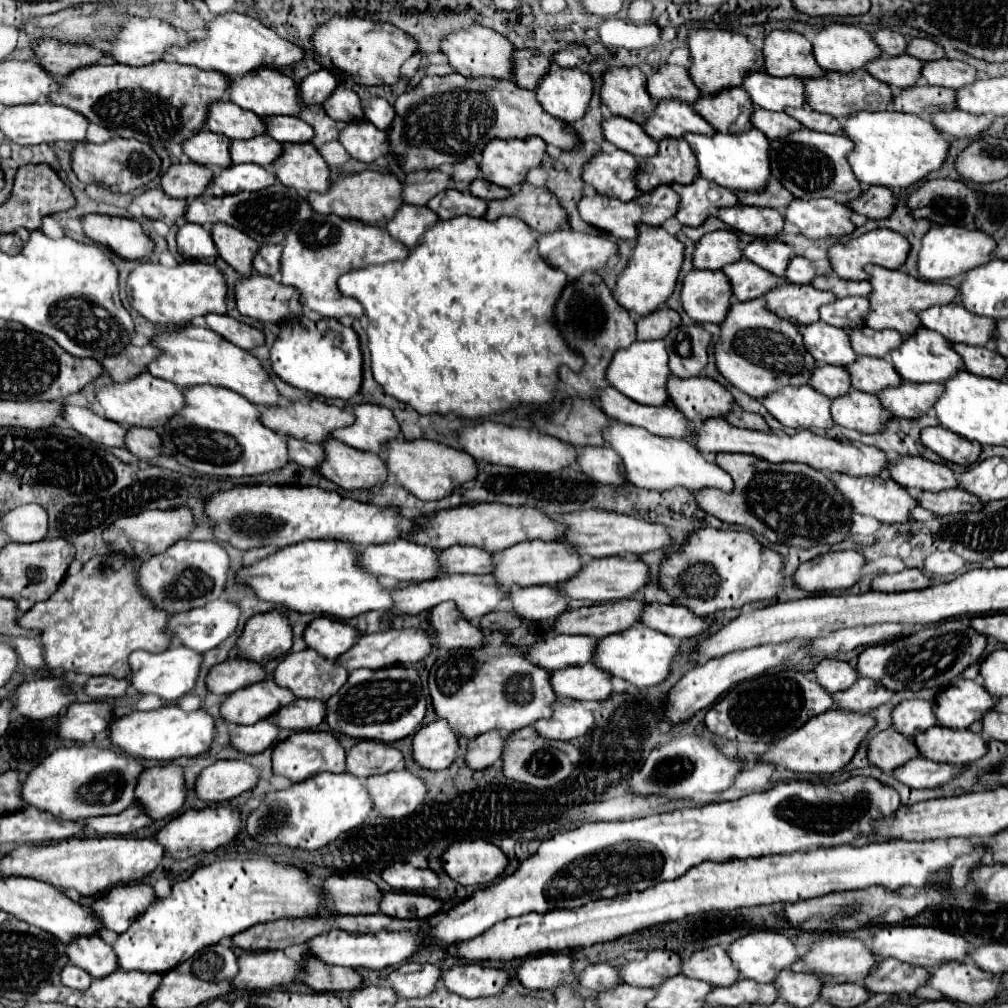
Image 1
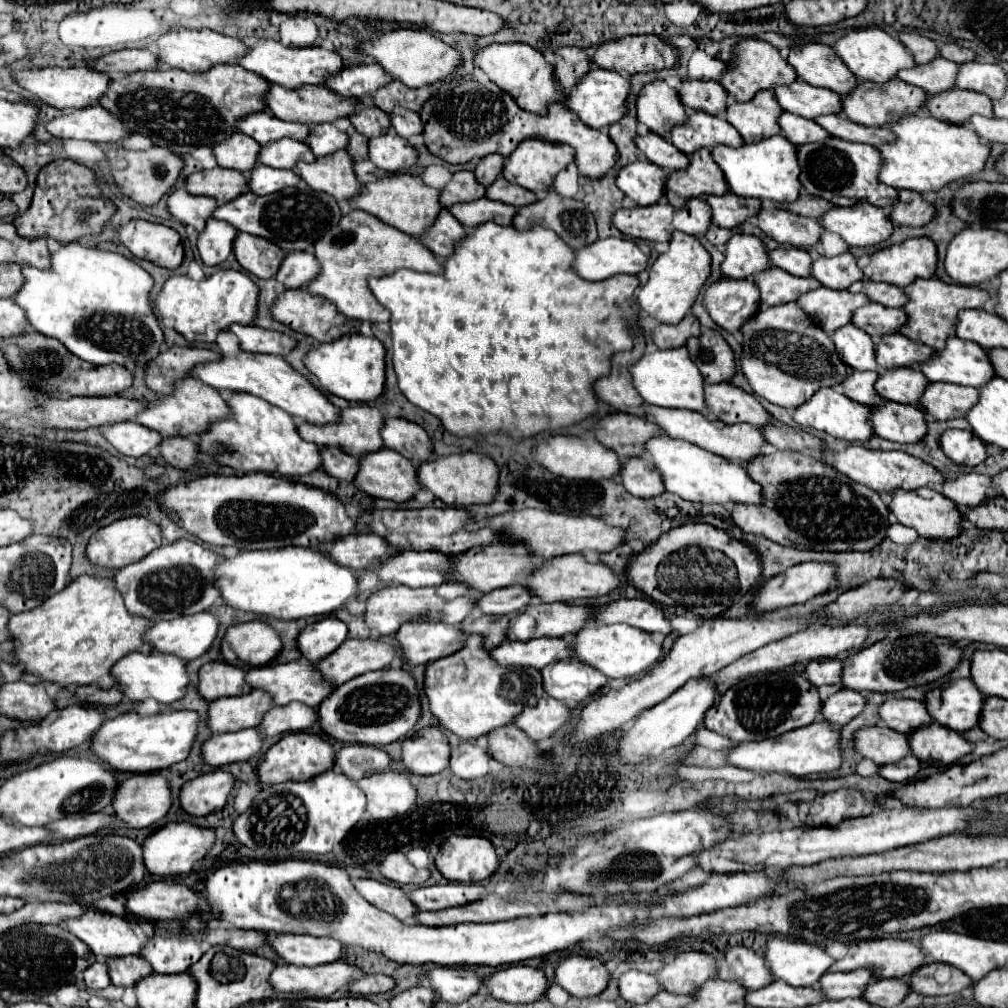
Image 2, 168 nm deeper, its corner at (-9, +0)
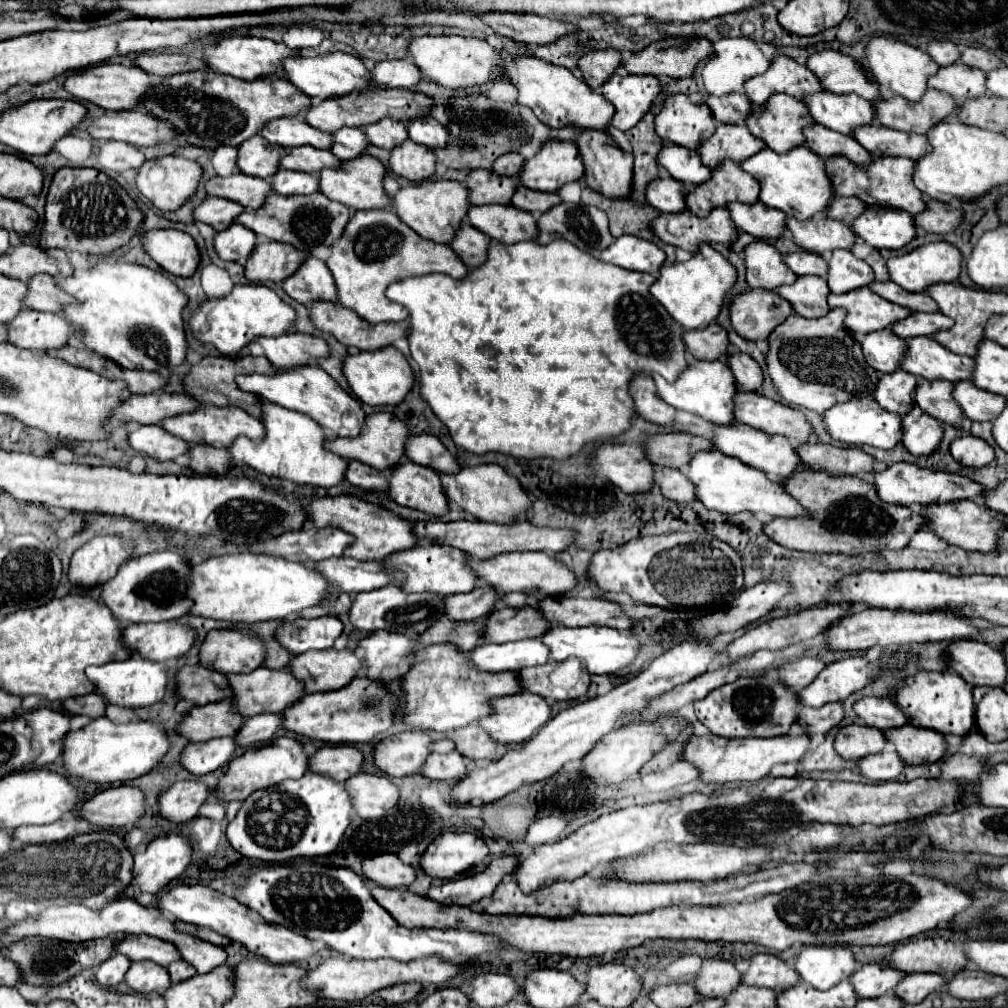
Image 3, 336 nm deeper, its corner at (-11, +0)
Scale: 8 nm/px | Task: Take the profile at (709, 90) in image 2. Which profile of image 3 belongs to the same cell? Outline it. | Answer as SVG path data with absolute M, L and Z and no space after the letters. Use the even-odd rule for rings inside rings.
M731 93L731 95L723 95L723 97L705 95L703 103L711 109L717 123L735 123L735 125L739 125L753 111L751 101L743 93Z

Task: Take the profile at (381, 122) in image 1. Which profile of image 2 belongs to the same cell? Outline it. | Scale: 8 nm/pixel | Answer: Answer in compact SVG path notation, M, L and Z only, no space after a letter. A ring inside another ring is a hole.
M395 107L395 111L391 113L391 125L397 131L397 135L401 137L411 137L411 135L419 135L423 133L423 123L419 113L409 111L405 107Z

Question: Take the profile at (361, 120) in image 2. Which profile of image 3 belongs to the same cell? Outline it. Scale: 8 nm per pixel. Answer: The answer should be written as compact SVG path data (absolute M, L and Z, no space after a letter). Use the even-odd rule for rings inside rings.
M381 119L379 123L371 123L363 127L363 133L369 141L381 149L393 149L407 139L407 129L403 121L397 119Z

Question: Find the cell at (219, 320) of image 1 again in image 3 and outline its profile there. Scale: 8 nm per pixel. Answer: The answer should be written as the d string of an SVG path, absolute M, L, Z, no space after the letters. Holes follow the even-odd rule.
M283 333L277 337L259 337L257 343L263 347L263 355L277 369L315 363L317 357L325 357L329 351L323 339L311 337L305 333Z

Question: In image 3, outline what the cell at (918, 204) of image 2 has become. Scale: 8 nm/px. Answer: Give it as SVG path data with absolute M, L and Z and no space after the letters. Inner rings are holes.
M925 199L925 211L913 217L915 225L927 233L949 233L961 223L961 209L951 203Z

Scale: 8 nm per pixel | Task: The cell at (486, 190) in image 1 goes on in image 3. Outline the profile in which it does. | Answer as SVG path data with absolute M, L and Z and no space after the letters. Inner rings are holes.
M523 185L517 187L515 195L511 197L511 205L523 209L523 211L529 211L529 213L535 213L539 215L541 211L547 211L549 207L561 203L559 195L555 193L541 193L541 191L531 191Z

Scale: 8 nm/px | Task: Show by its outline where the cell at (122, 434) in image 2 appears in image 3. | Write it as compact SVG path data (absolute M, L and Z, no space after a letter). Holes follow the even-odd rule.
M141 425L127 435L127 441L135 451L159 461L175 459L179 455L185 455L189 449L183 439L163 431L159 425Z

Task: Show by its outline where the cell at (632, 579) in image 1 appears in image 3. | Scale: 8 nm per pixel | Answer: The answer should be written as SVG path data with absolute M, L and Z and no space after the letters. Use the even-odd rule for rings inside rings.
M527 551L527 553L505 553L505 555L497 555L495 559L487 559L487 561L479 561L479 559L471 559L471 567L477 573L479 579L483 579L485 583L491 583L497 591L501 593L523 593L523 595L563 595L573 591L579 581L577 575L563 563L559 563L553 555L549 553L541 553L541 551Z

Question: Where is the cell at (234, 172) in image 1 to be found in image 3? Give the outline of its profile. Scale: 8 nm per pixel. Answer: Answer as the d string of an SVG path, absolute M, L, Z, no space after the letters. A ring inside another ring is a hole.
M279 169L271 177L271 187L279 195L309 195L319 191L319 177L315 173Z

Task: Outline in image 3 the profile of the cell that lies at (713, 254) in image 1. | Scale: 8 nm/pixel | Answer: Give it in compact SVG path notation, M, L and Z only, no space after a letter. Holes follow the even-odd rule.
M753 241L745 247L745 281L759 289L775 289L793 283L797 277L783 263L781 253L767 241Z

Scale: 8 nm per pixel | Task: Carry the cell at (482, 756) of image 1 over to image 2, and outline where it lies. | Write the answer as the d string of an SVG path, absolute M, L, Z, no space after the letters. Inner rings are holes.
M481 736L473 743L461 743L451 749L449 769L461 779L475 779L489 773L489 755L487 755L487 738Z

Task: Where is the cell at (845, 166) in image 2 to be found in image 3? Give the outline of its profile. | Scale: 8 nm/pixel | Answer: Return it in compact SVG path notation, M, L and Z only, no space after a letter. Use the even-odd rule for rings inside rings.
M843 155L825 159L825 171L831 181L833 195L857 197L869 205L895 207L895 209L909 211L911 215L917 215L925 209L925 203L923 203L921 191L911 181L913 167L915 167L915 161L905 159L905 157L875 157L867 167L855 165L853 161L849 161Z

